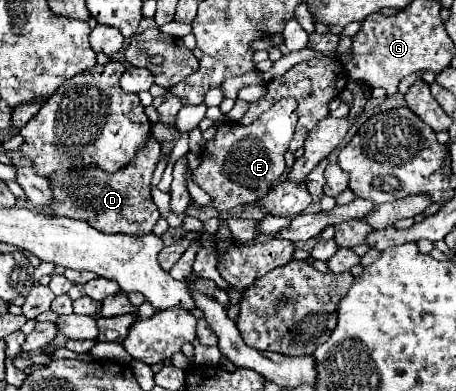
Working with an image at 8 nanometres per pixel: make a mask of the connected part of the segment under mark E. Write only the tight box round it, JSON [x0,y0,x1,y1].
[192,97,296,211]

